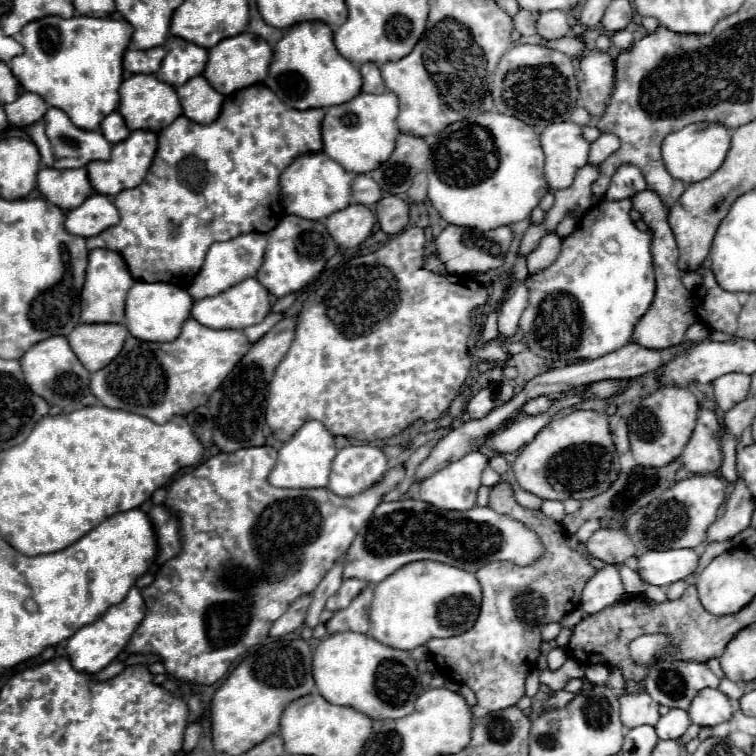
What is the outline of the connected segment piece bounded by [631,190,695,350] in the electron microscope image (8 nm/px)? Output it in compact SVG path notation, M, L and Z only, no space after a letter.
M643 190L643 192L637 192L635 196L631 196L631 202L633 202L633 208L639 210L643 222L653 232L651 254L653 254L655 278L657 278L655 300L649 306L649 310L643 314L643 318L637 322L635 332L633 332L633 342L643 348L649 348L649 350L663 350L663 348L671 348L671 346L685 342L685 332L695 322L693 296L681 282L685 272L677 266L679 252L677 252L677 244L675 244L675 236L671 232L671 226L667 222L667 208L663 206L661 198L655 196L655 192L651 192L651 190Z

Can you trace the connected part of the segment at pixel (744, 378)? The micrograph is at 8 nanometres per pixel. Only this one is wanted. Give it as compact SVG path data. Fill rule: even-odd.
M725 374L725 376L717 378L713 382L717 406L723 412L727 412L735 404L743 402L749 394L749 384L751 384L751 376L747 376L747 374Z

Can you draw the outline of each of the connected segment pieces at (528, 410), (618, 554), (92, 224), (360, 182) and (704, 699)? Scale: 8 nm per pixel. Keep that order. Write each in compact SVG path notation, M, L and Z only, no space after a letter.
M537 396L537 398L533 398L531 402L525 404L523 412L525 414L539 414L539 412L545 412L549 406L551 406L551 398L549 396Z
M601 528L587 540L587 552L605 564L623 564L627 558L637 556L639 546L635 538L627 536L625 528Z
M91 194L79 208L67 212L65 228L71 234L89 238L115 226L117 222L119 222L119 212L115 204L109 200L109 196Z
M357 174L351 188L353 188L353 202L357 204L373 206L381 200L381 190L375 184L375 180L371 180L369 174Z
M703 688L703 692L695 696L687 712L689 712L689 718L699 726L717 726L731 718L733 706L721 690Z

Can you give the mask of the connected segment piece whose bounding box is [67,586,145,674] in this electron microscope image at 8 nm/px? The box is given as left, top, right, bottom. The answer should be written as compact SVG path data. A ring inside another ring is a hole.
M131 588L129 594L123 598L121 604L117 606L111 606L97 622L89 624L89 626L83 626L79 628L69 640L67 640L67 654L69 654L69 660L73 664L75 670L79 672L87 672L87 674L97 674L101 672L105 666L109 666L117 656L119 652L125 648L125 644L129 642L131 634L135 632L135 628L141 624L145 616L145 602L141 598L141 592L139 588Z

